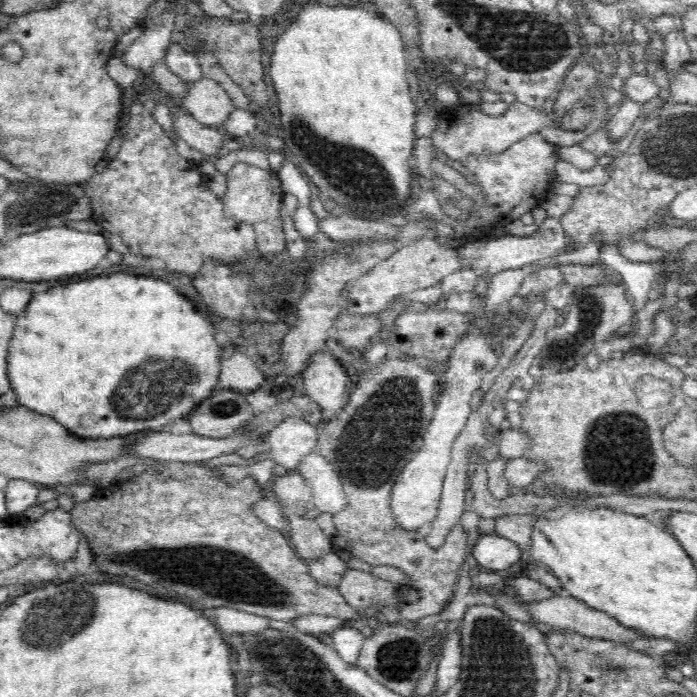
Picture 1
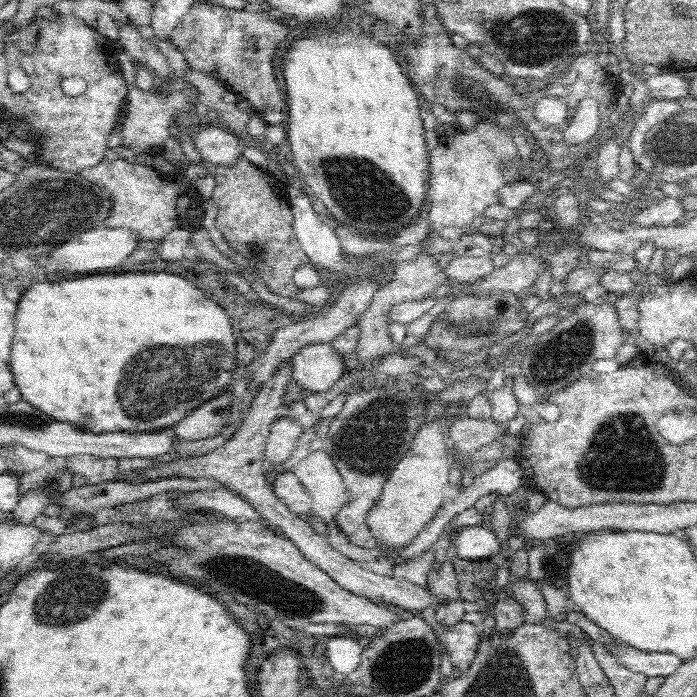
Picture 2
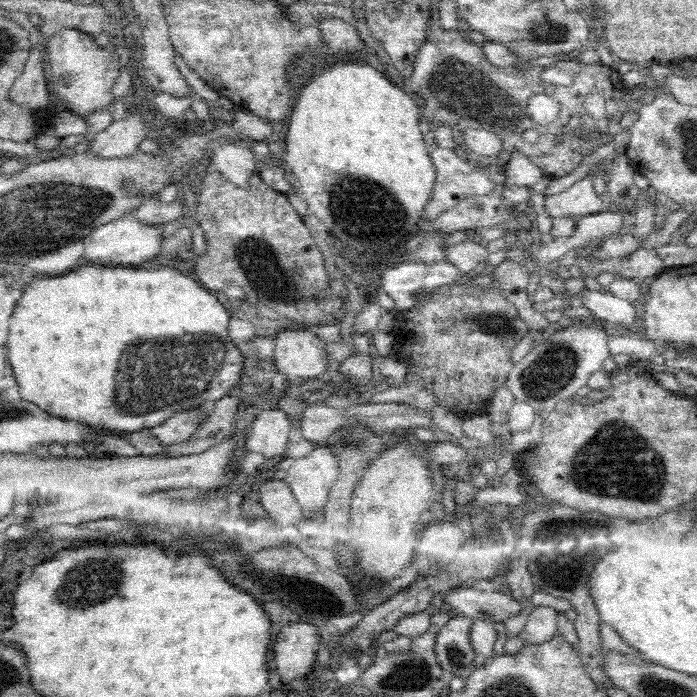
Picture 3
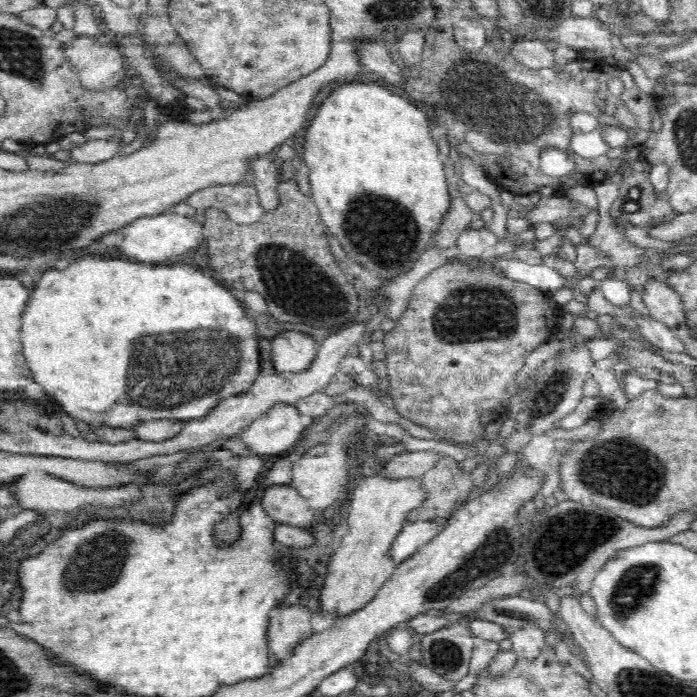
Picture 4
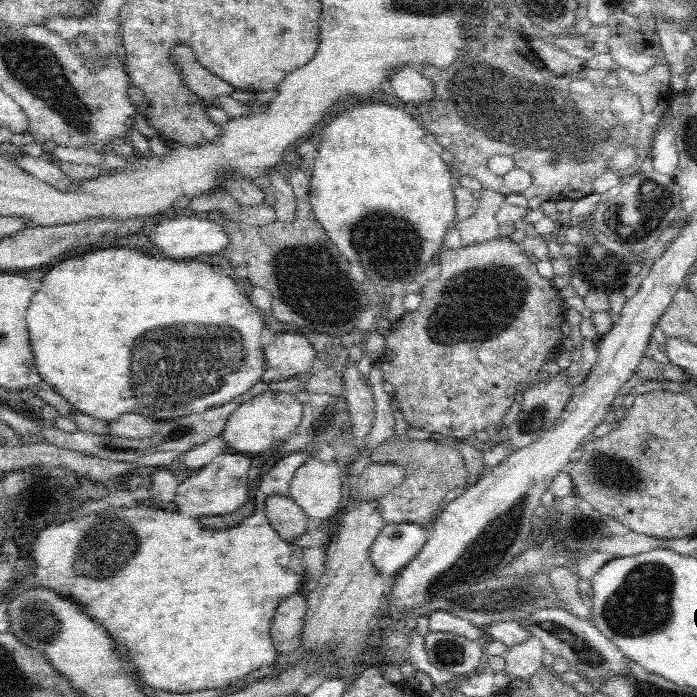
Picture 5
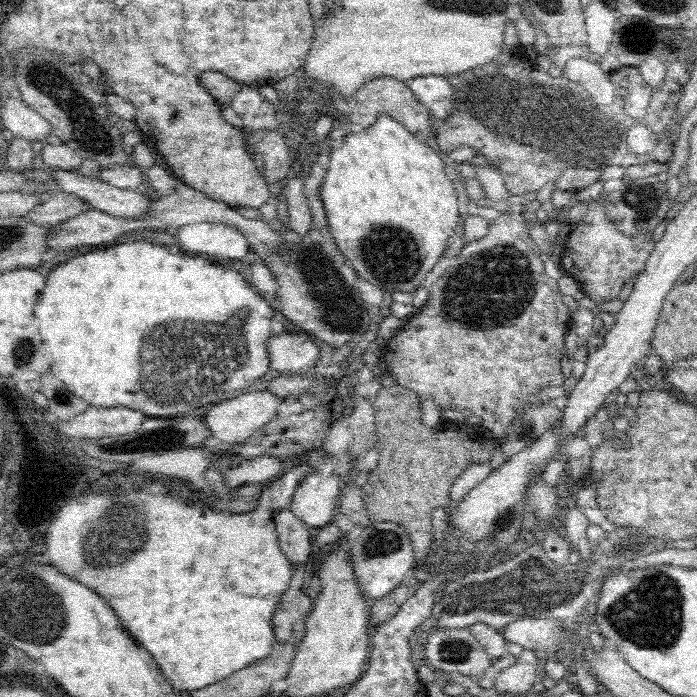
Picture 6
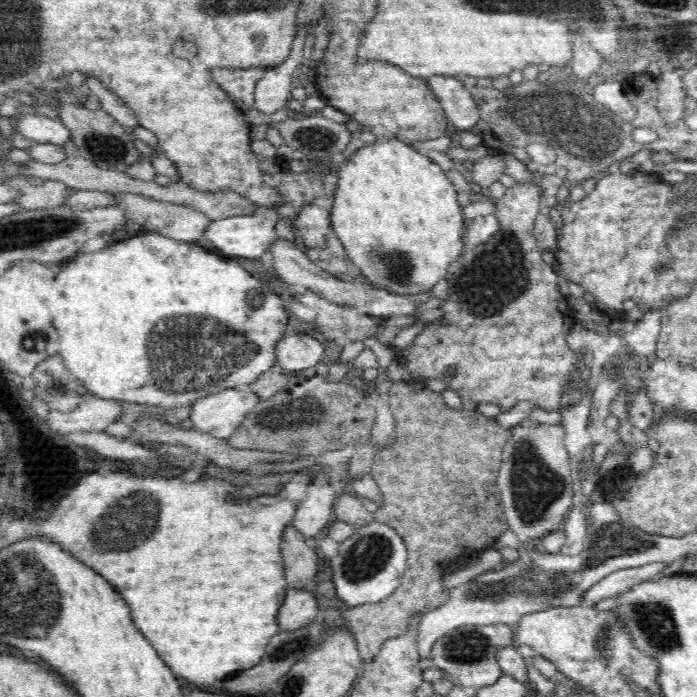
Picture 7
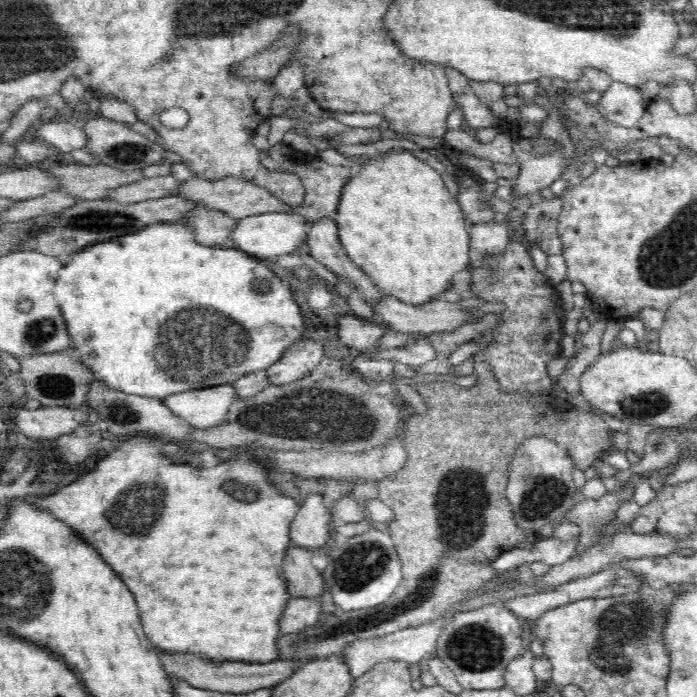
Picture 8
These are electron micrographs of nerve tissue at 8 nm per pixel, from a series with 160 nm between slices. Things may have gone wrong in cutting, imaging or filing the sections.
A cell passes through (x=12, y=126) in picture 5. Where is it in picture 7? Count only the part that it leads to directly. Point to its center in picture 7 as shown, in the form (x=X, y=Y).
(x=40, y=129)

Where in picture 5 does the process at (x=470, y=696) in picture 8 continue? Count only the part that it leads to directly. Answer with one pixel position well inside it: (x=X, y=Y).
(x=522, y=661)

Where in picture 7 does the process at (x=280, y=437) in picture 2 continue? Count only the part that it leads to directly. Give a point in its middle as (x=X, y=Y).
(x=219, y=414)

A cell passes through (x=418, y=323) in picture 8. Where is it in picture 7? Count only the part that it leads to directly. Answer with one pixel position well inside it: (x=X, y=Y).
(x=293, y=267)

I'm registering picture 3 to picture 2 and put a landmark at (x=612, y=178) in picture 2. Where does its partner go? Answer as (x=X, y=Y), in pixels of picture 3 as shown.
(x=604, y=177)

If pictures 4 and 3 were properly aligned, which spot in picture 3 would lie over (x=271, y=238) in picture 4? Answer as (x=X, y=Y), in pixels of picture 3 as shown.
(x=263, y=237)

